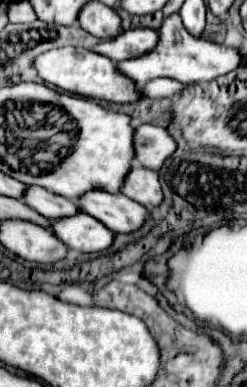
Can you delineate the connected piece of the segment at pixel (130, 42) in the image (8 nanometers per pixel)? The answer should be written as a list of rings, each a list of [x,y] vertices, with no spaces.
[[[135,28],[135,30],[125,30],[113,40],[103,40],[99,42],[93,50],[109,56],[115,62],[123,62],[129,58],[139,58],[147,52],[151,52],[159,42],[159,32],[153,28]]]

